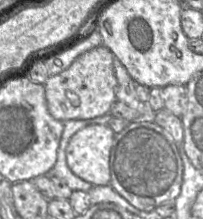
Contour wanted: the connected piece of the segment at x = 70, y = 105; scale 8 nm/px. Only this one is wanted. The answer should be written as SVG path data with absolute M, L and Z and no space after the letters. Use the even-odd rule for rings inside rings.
M101 45L80 55L61 73L49 76L44 87L47 108L52 117L65 122L92 119L108 114L111 105L117 100L114 57L106 46Z

